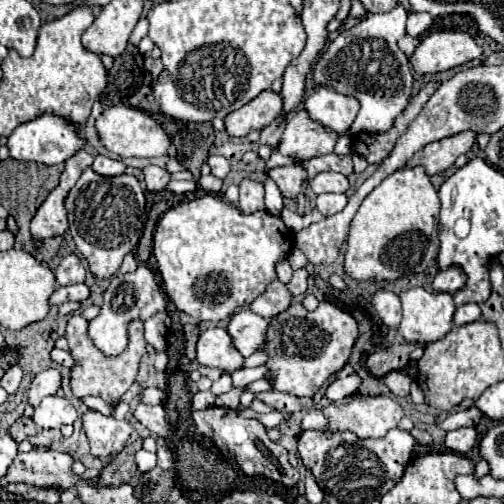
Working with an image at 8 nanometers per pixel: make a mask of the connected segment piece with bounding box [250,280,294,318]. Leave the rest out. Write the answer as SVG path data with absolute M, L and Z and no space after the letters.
M274 280L266 288L266 292L250 304L250 308L264 318L274 318L276 314L282 314L284 310L288 310L288 306L292 304L292 298L294 298L292 292L280 280Z

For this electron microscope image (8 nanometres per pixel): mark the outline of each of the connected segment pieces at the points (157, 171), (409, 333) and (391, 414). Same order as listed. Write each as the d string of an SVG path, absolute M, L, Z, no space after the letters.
M146 166L144 170L144 182L146 182L146 188L150 192L162 192L166 190L168 182L170 182L170 172L166 168L160 168L160 166Z
M420 286L404 290L400 294L402 300L402 322L398 326L398 332L404 336L406 342L434 342L444 338L452 330L452 314L456 310L456 304L450 294L446 292L428 292Z
M388 396L374 398L352 398L348 404L330 404L324 408L326 418L330 420L328 428L350 430L358 438L378 438L388 430L396 428L404 416L402 406Z

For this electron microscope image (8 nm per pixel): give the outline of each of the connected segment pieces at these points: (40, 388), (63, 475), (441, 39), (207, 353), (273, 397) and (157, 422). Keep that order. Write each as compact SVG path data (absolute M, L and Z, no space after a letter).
M46 368L46 370L42 370L40 374L34 376L30 392L28 392L28 402L36 408L42 402L42 398L56 394L56 390L60 386L62 386L62 374L60 374L60 370Z
M24 452L18 454L8 468L8 474L4 476L6 482L26 482L34 484L38 488L50 488L58 486L62 490L68 490L76 484L70 472L72 456L66 452Z
M430 32L420 40L410 64L420 74L436 74L482 56L482 46L468 32Z
M208 328L198 338L196 362L232 374L244 366L244 356L232 346L232 336L226 328Z
M346 364L340 372L330 376L321 389L312 397L299 398L290 396L290 394L284 394L284 392L270 390L270 392L262 392L262 394L258 394L256 398L260 398L264 404L268 404L268 406L272 406L272 408L276 408L276 410L284 410L284 412L300 412L300 410L311 409L320 402L324 396L325 390L341 374L343 374L343 378L345 378L354 372L354 369L349 364Z
M138 404L134 408L134 418L146 426L152 434L158 434L158 436L168 436L168 430L170 430L170 424L166 420L166 412L164 412L164 406L146 406L146 404Z

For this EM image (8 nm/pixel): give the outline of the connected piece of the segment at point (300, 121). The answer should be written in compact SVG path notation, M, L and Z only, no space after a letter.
M300 108L294 116L286 120L286 128L280 140L280 154L296 156L306 160L320 154L330 154L336 146L338 134L334 130L324 130L320 122L308 118L308 110Z

